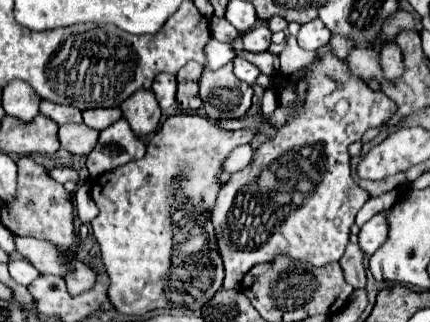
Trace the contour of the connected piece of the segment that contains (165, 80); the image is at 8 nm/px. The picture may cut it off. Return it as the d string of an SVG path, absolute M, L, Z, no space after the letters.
M159 74L159 78L155 78L151 90L155 92L157 102L159 102L159 106L163 110L175 104L175 90L177 90L175 76L171 76L171 74Z

